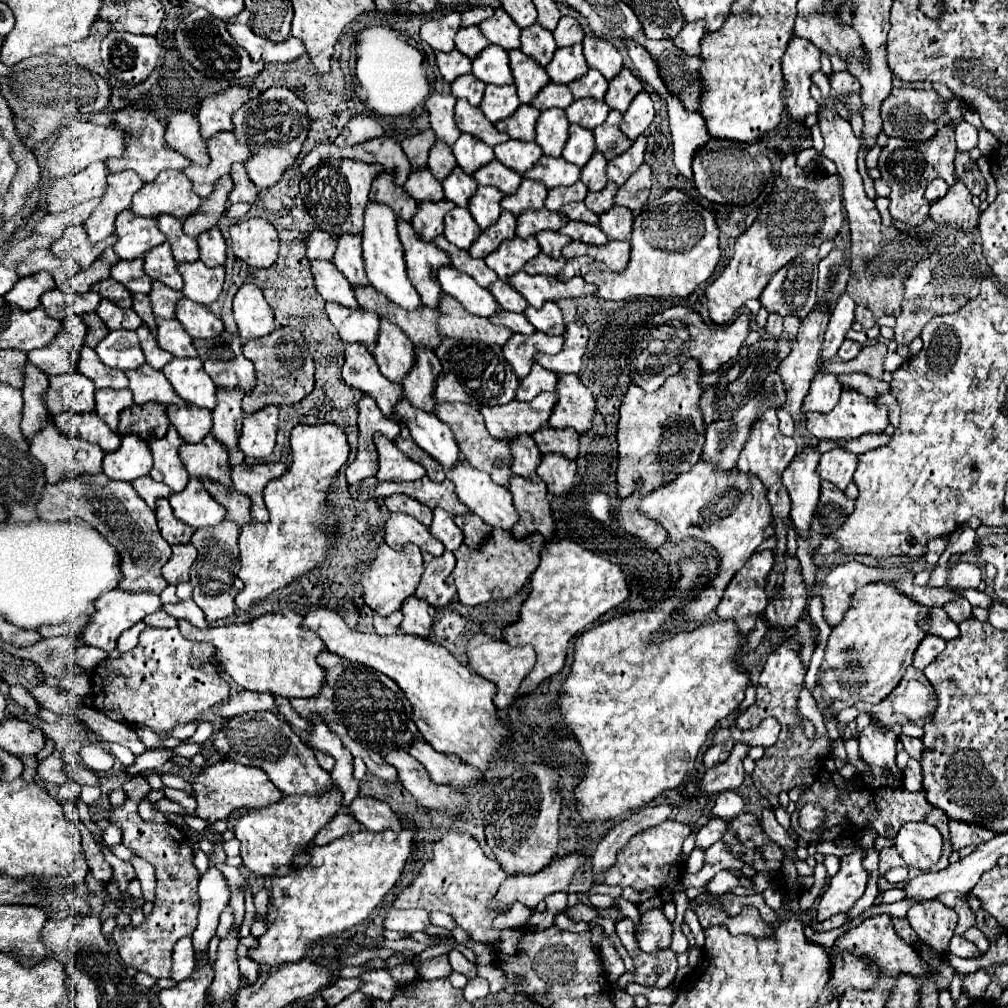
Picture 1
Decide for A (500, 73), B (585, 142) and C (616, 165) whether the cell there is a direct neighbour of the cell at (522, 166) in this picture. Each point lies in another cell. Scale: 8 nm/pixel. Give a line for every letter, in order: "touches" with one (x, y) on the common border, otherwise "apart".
A: apart
B: apart
C: apart

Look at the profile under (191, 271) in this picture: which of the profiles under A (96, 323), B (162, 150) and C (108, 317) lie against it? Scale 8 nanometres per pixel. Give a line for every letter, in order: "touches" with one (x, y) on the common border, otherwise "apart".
A: apart
B: apart
C: apart

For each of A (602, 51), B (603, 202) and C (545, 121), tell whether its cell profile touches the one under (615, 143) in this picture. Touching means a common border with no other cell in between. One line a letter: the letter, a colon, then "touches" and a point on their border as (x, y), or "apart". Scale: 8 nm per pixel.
A: apart
B: apart
C: apart

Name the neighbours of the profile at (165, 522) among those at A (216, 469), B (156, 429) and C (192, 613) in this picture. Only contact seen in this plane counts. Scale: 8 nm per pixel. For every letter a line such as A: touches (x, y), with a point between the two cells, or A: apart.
A: apart
B: apart
C: apart

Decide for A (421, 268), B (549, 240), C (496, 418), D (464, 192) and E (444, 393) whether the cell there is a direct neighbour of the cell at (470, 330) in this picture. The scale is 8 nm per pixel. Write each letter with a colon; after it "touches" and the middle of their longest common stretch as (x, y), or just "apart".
A: touches (438, 299)
B: apart
C: apart
D: apart
E: touches (473, 340)

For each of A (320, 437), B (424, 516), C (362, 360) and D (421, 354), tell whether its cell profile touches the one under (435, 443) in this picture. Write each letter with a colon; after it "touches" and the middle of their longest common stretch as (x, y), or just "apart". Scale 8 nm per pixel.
A: apart
B: apart
C: touches (396, 404)
D: touches (416, 406)

